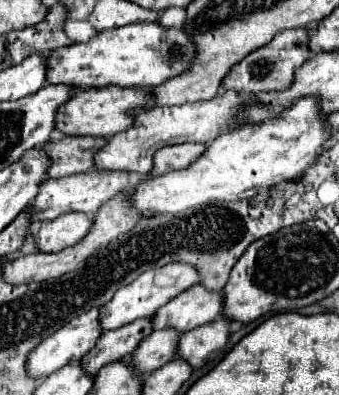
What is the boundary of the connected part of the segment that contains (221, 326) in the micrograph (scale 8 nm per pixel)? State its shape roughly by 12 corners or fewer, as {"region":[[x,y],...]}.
{"region":[[231,322],[179,336],[175,358],[201,368],[225,350]]}

